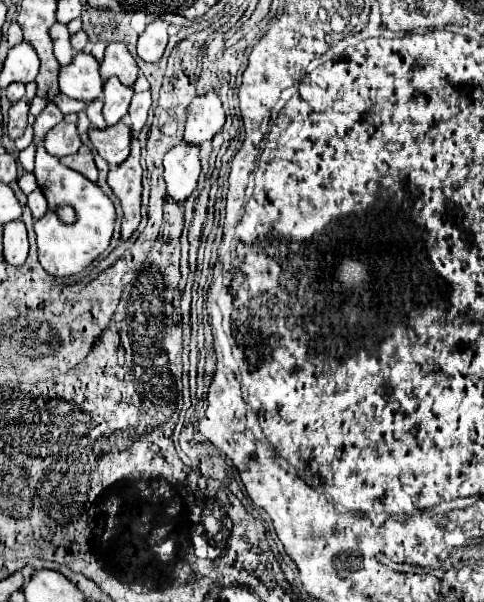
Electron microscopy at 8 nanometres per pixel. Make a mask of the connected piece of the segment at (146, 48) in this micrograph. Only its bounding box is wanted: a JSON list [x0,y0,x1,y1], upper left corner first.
[138,19,168,63]

